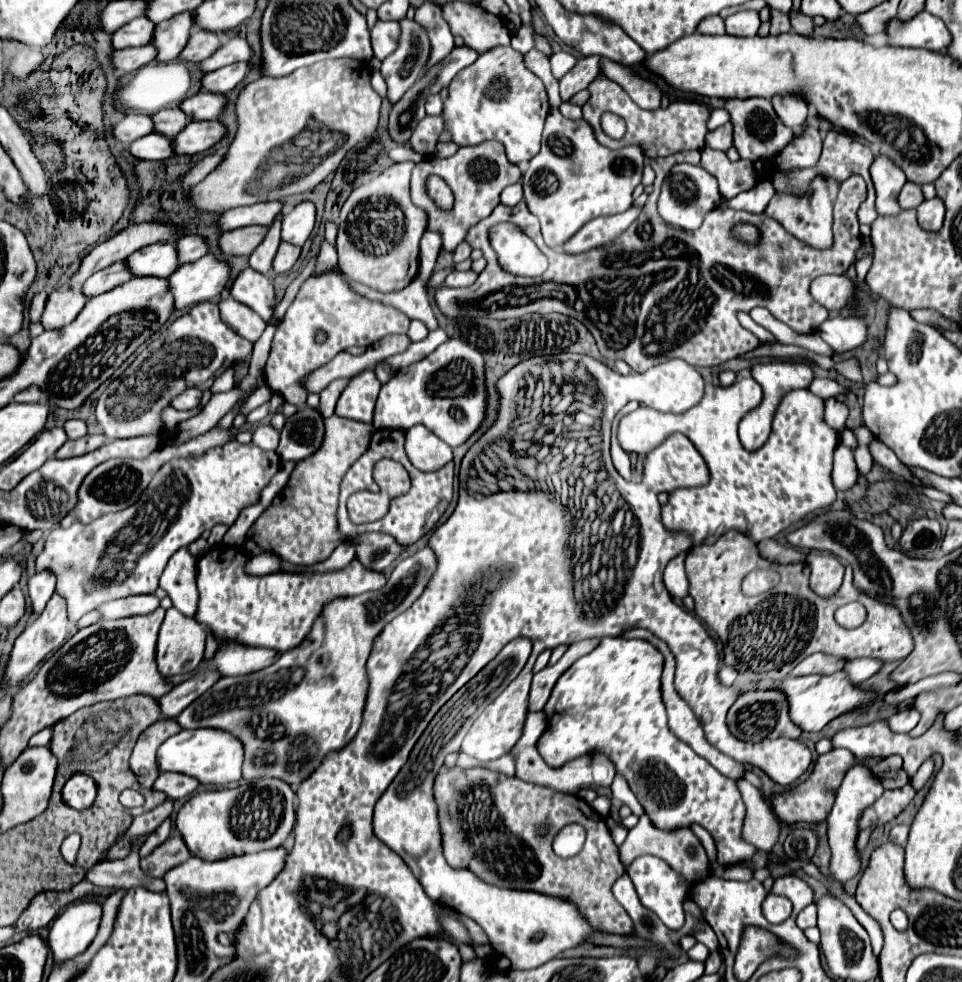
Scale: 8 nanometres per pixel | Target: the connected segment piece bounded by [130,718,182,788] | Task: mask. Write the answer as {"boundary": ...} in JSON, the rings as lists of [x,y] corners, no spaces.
{"boundary":[[[160,718],[158,722],[154,722],[152,726],[148,726],[136,746],[134,746],[134,752],[130,756],[130,768],[132,772],[136,774],[140,786],[144,788],[150,788],[154,784],[154,780],[158,778],[160,770],[158,770],[158,764],[156,764],[156,750],[158,746],[168,740],[170,736],[178,734],[182,728],[178,726],[176,720],[164,720]]]}

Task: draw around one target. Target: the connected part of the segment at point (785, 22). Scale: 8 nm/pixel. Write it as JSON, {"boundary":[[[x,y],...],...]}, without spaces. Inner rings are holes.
{"boundary":[[[770,8],[770,14],[772,14],[772,28],[770,28],[772,34],[784,34],[784,32],[790,30],[790,18],[788,18],[788,14],[776,12],[772,8]]]}

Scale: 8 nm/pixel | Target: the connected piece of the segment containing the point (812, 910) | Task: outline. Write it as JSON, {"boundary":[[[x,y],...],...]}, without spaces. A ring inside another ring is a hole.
{"boundary":[[[812,903],[806,906],[800,914],[798,914],[798,926],[802,930],[806,930],[808,926],[816,926],[816,904]]]}

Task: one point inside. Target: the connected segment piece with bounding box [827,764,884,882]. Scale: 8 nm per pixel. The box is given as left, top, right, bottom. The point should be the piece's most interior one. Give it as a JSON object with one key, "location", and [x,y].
{"location":[859,789]}

